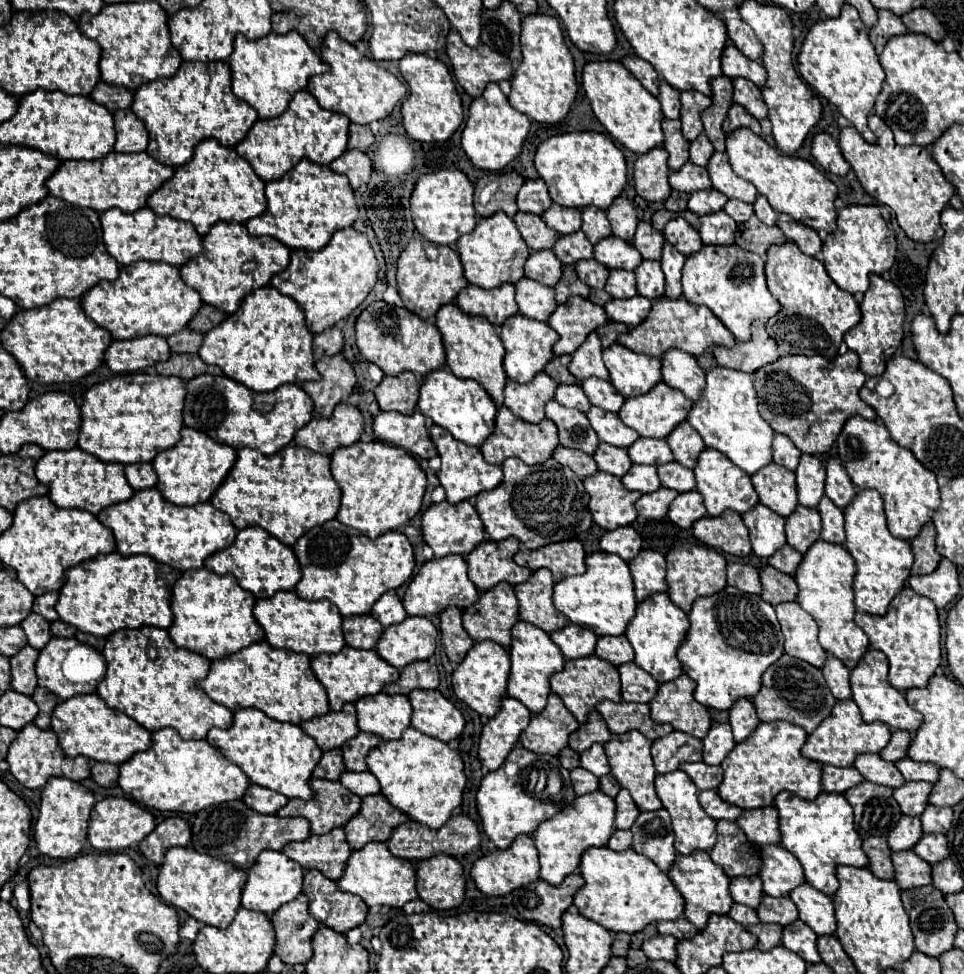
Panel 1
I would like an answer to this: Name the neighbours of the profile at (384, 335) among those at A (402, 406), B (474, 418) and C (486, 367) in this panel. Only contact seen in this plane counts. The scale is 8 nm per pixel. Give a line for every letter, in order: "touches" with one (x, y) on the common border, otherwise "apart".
A: touches (405, 371)
B: touches (433, 370)
C: touches (442, 342)

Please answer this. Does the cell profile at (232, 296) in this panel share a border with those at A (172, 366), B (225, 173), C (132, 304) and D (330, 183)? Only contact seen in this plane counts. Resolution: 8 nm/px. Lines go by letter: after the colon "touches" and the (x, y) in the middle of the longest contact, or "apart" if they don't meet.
A: apart
B: touches (223, 221)
C: touches (190, 286)
D: touches (267, 235)

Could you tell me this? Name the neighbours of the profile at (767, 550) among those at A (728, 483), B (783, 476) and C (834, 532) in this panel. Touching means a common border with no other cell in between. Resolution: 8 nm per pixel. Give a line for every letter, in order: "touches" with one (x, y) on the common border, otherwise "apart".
A: touches (750, 508)
B: touches (771, 510)
C: apart

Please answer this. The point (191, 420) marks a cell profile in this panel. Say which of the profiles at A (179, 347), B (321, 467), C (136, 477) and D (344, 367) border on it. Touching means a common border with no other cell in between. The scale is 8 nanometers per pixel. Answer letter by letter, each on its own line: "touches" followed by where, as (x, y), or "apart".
A: apart
B: touches (262, 452)
C: apart
D: touches (310, 397)

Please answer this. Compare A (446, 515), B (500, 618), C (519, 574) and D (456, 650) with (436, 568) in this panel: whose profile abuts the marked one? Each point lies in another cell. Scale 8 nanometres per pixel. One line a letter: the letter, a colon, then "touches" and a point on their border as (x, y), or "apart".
A: touches (449, 555)
B: touches (473, 604)
C: touches (467, 575)
D: touches (450, 607)

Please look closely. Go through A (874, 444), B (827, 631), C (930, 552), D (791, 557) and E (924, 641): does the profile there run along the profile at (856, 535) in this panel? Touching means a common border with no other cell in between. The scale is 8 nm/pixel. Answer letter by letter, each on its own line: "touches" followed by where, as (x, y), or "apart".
A: touches (884, 512)
B: touches (854, 575)
C: touches (913, 556)
D: apart
E: touches (887, 609)

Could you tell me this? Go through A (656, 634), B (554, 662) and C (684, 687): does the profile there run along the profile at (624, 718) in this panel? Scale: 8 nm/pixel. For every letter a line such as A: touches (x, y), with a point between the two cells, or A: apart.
A: apart
B: apart
C: touches (651, 715)

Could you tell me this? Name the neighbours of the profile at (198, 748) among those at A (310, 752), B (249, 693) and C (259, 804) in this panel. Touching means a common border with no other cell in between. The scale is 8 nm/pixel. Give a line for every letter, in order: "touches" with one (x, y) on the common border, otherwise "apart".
A: touches (229, 759)
B: apart
C: touches (246, 790)

